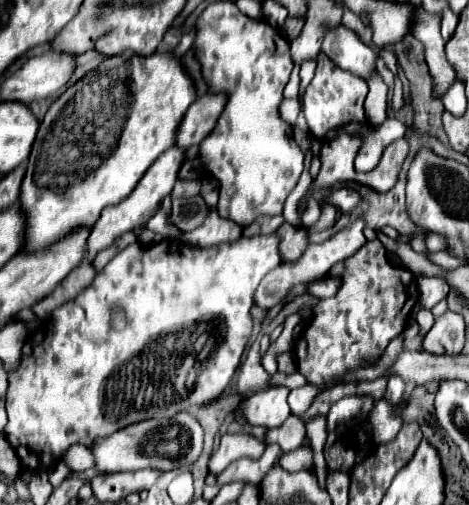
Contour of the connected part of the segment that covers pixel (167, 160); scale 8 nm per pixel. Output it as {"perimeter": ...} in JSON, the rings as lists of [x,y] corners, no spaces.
{"perimeter":[[[170,147],[168,151],[164,151],[156,161],[154,167],[150,167],[150,171],[146,171],[146,179],[142,179],[142,183],[138,183],[138,187],[122,201],[116,203],[114,207],[106,207],[98,219],[98,223],[92,227],[90,237],[88,237],[88,249],[86,249],[86,261],[92,261],[102,249],[110,247],[120,235],[134,231],[138,233],[142,227],[146,227],[146,223],[150,221],[150,217],[158,211],[162,199],[166,195],[170,195],[176,179],[178,179],[178,171],[180,165],[184,161],[184,151],[178,147]]]}

